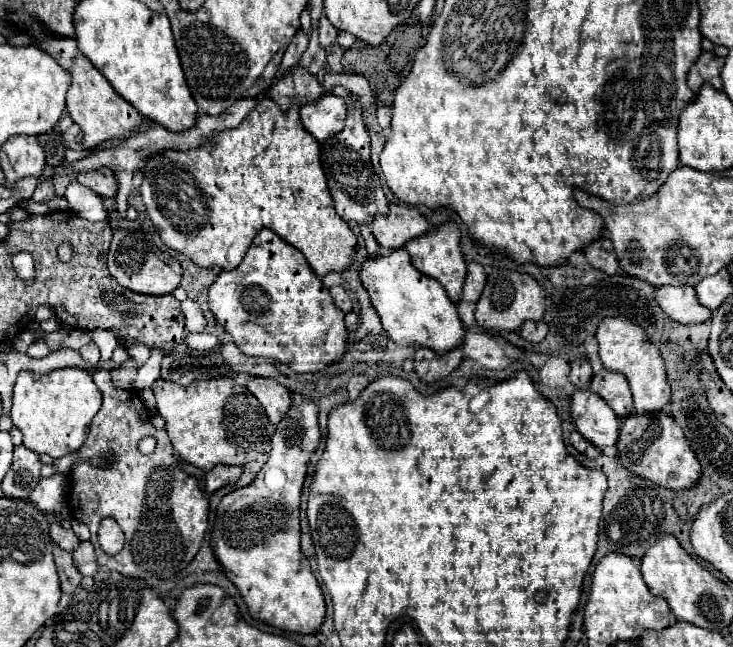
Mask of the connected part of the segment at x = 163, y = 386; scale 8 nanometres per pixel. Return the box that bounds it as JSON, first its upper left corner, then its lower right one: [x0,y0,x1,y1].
[152,377,274,471]

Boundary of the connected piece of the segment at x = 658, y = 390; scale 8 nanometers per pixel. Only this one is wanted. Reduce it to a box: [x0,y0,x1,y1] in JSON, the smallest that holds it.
[596,317,670,413]

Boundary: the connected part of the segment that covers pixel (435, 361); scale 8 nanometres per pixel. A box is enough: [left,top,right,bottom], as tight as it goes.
[414,347,462,383]

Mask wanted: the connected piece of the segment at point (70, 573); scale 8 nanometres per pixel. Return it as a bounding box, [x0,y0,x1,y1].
[54,545,82,593]

